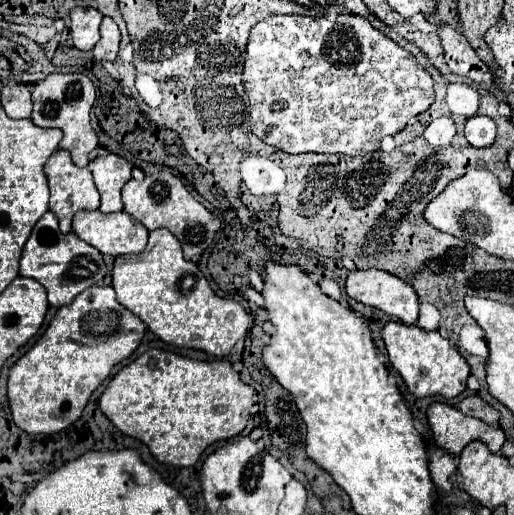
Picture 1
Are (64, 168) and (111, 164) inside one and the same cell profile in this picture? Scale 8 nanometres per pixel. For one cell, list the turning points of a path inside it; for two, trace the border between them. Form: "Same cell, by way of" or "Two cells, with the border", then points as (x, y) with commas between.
Two cells, with the border (89, 166), (92, 175), (94, 175), (95, 186), (97, 187), (97, 190), (100, 194), (99, 209)

